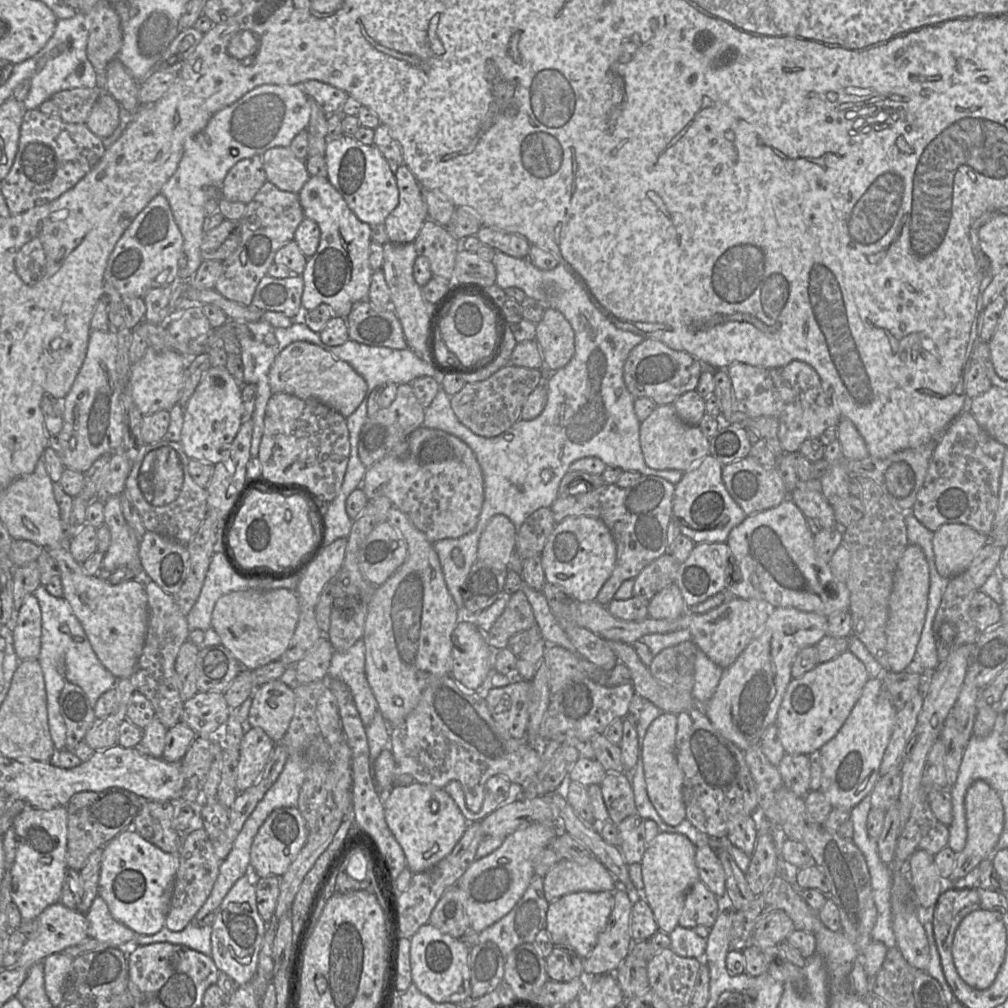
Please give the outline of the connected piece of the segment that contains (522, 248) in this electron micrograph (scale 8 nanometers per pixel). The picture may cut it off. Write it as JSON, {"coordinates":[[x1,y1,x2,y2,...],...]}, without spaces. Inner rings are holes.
{"coordinates":[[482,226,475,235,480,242,516,258,526,258,530,243,521,235]]}

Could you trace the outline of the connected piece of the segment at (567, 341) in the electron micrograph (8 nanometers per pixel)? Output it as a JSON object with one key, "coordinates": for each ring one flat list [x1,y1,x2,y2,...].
{"coordinates":[[547,308,536,325,536,341,544,365,554,371,566,366,575,353,574,330,566,317,553,308]]}

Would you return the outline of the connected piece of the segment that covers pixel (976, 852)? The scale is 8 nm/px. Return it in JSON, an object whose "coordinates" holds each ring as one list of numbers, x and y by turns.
{"coordinates":[[976,780,965,796,967,842,964,850,956,855,956,863,949,881,966,876,983,860,991,859,1004,827,1004,808,998,793,984,780]]}

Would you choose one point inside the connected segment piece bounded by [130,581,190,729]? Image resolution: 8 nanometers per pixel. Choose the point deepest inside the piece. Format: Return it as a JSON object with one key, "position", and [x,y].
{"position":[155,677]}

